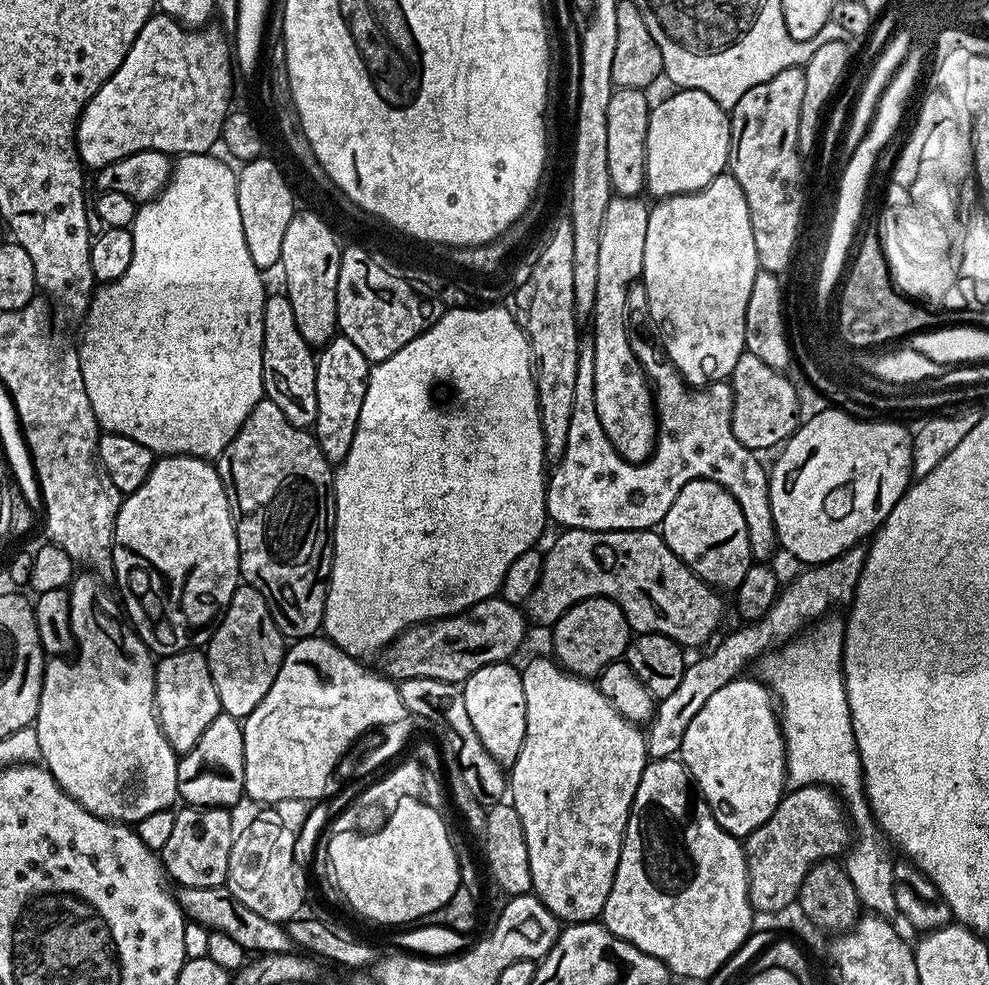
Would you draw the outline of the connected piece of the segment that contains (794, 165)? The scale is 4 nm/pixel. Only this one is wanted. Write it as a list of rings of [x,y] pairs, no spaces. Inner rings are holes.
[[[803,67],[787,68],[766,82],[758,82],[738,98],[738,106],[730,109],[732,121],[732,149],[728,155],[727,171],[742,186],[746,194],[746,206],[750,206],[750,230],[754,230],[754,250],[758,254],[761,269],[766,272],[787,273],[791,267],[788,252],[795,239],[796,220],[806,210],[804,204],[804,168],[798,148],[798,122],[802,109],[802,96],[806,89],[806,74]],[[781,236],[774,250],[774,238]]]

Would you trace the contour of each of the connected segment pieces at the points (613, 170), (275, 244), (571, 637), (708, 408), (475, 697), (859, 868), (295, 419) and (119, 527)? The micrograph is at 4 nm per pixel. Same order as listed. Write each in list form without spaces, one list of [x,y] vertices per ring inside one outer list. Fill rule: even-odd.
[[[614,87],[607,107],[607,165],[613,193],[617,196],[639,197],[646,182],[646,130],[650,126],[653,105],[648,104],[645,89]],[[641,192],[641,193],[640,193]]]
[[[261,158],[239,165],[236,172],[238,190],[238,214],[242,214],[242,234],[246,234],[246,250],[250,250],[250,259],[254,266],[262,270],[276,268],[282,254],[282,238],[286,235],[286,226],[298,210],[298,204],[292,197],[292,188],[284,177],[284,172],[272,160]]]
[[[601,596],[586,598],[562,618],[558,618],[556,624],[551,625],[552,632],[552,652],[561,668],[571,672],[573,676],[583,676],[585,678],[599,677],[606,666],[610,666],[614,661],[621,659],[627,653],[628,642],[634,633],[628,627],[626,614],[613,602]]]
[[[591,343],[580,345],[578,358],[578,382],[574,382],[574,410],[570,413],[570,431],[566,437],[564,456],[555,461],[553,470],[547,477],[548,485],[548,518],[561,529],[581,528],[582,530],[652,530],[666,518],[666,510],[678,498],[678,490],[695,480],[713,480],[722,486],[738,502],[742,518],[746,518],[746,538],[750,538],[752,559],[756,562],[768,562],[778,552],[774,514],[770,510],[770,486],[768,485],[769,469],[760,461],[761,457],[751,448],[742,446],[734,438],[732,411],[734,394],[728,380],[717,380],[703,388],[694,388],[685,382],[680,371],[668,361],[668,357],[655,343],[639,345],[636,356],[644,372],[648,375],[656,402],[656,446],[652,455],[640,464],[632,464],[606,438],[602,422],[598,422],[598,410],[594,406],[594,354]]]
[[[512,662],[487,664],[482,670],[474,670],[462,685],[470,723],[474,725],[478,738],[482,738],[482,746],[486,746],[502,766],[512,765],[526,738],[526,694],[522,694],[521,669],[514,665]]]
[[[821,618],[811,625],[803,634],[795,636],[792,640],[788,640],[778,648],[772,649],[766,655],[760,657],[758,661],[758,679],[760,683],[767,686],[768,691],[778,701],[778,715],[780,717],[780,732],[784,735],[784,745],[786,746],[786,774],[788,775],[788,784],[792,788],[801,788],[802,786],[810,786],[811,784],[822,784],[825,788],[838,790],[838,795],[846,805],[846,811],[854,829],[854,839],[851,841],[850,847],[842,857],[842,863],[846,874],[850,878],[850,882],[854,882],[855,893],[858,894],[861,905],[871,913],[880,915],[885,918],[893,917],[897,911],[897,902],[894,901],[894,853],[893,845],[890,843],[884,831],[880,829],[874,817],[872,817],[872,807],[868,805],[868,795],[864,789],[864,767],[860,761],[858,754],[858,746],[854,738],[854,730],[852,729],[852,719],[850,718],[850,702],[846,702],[846,682],[844,681],[844,620],[832,620],[833,618]]]
[[[269,295],[264,301],[262,326],[262,366],[264,367],[264,395],[286,414],[288,421],[299,428],[311,429],[316,422],[318,390],[316,389],[316,356],[313,345],[302,338],[294,318],[294,306],[287,295]]]
[[[160,456],[153,463],[146,482],[142,482],[142,486],[138,486],[138,490],[127,493],[120,501],[112,539],[112,571],[114,581],[116,580],[117,586],[120,587],[118,596],[122,601],[122,608],[127,619],[142,638],[144,645],[157,657],[185,652],[187,648],[199,649],[201,646],[207,645],[208,641],[212,639],[212,629],[216,627],[217,620],[223,616],[224,608],[230,602],[234,590],[239,588],[242,583],[236,522],[232,518],[232,507],[220,477],[219,467],[212,460],[203,460],[201,456]]]

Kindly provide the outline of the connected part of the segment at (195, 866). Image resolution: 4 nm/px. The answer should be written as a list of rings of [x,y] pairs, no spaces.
[[[184,806],[181,809],[174,818],[174,831],[158,854],[164,862],[165,873],[181,888],[218,888],[227,885],[230,850],[236,840],[236,832],[232,828],[233,813],[226,808]]]

